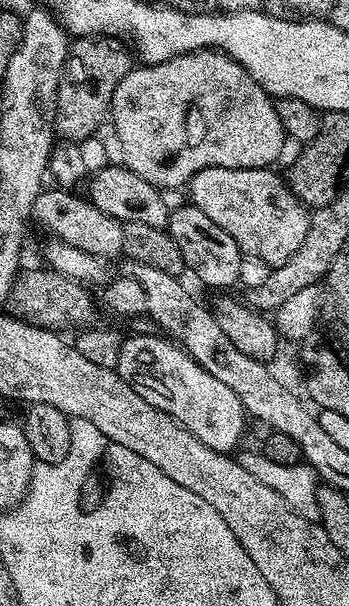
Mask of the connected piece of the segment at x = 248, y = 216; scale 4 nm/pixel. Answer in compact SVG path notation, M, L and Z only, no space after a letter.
M204 168L204 172L192 176L188 184L189 201L200 208L200 212L205 212L214 223L220 224L220 228L224 228L224 232L228 232L228 236L236 240L243 255L259 258L271 268L284 264L284 260L288 260L288 256L292 256L292 252L296 252L296 248L304 244L311 216L307 206L290 190L285 177L276 171L274 168Z

